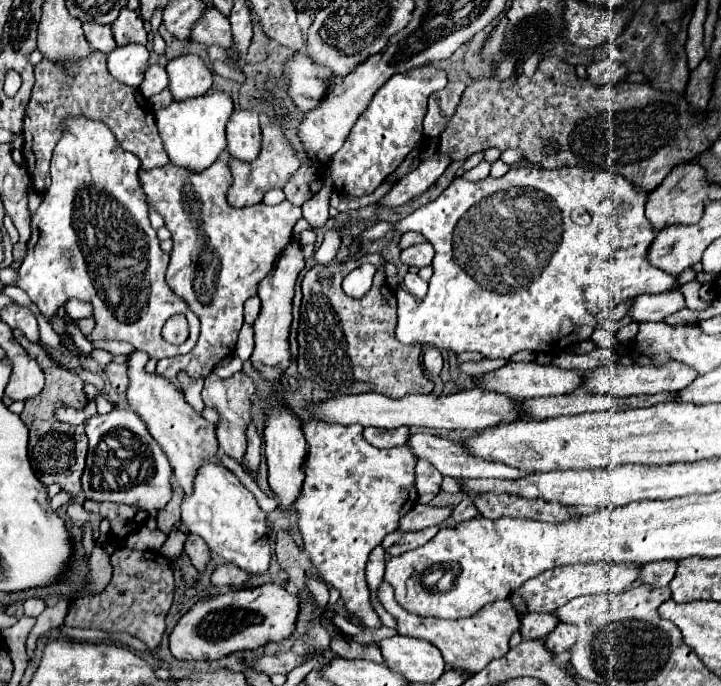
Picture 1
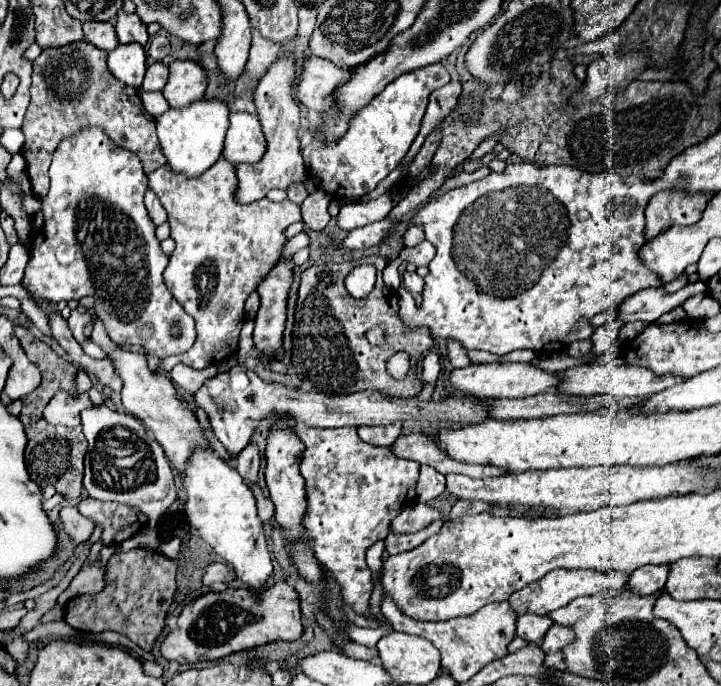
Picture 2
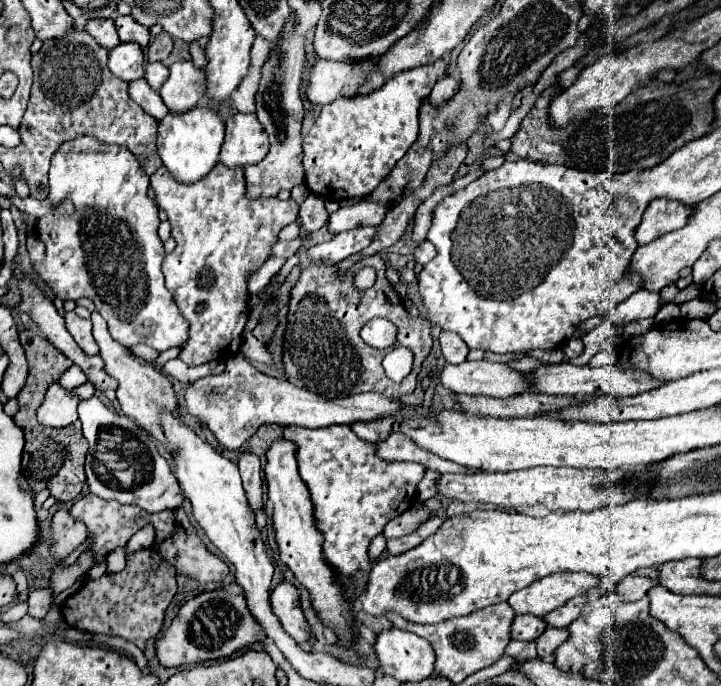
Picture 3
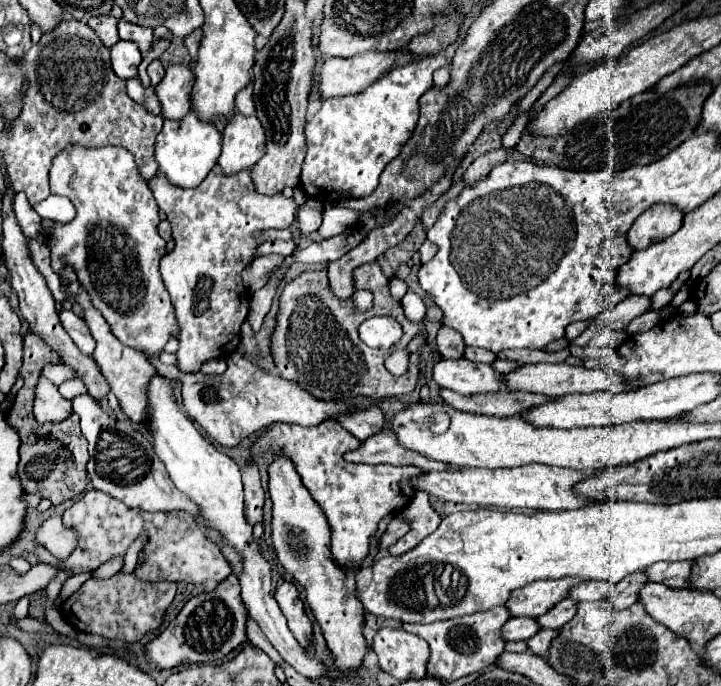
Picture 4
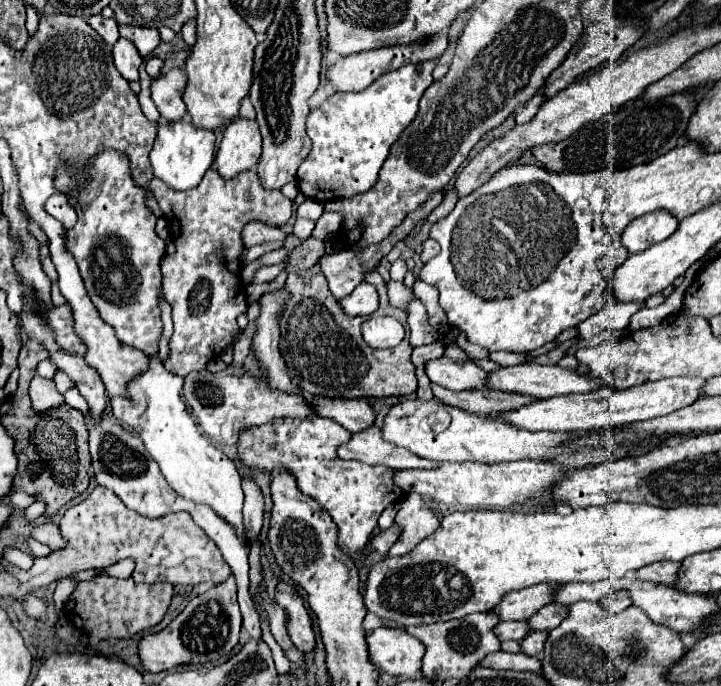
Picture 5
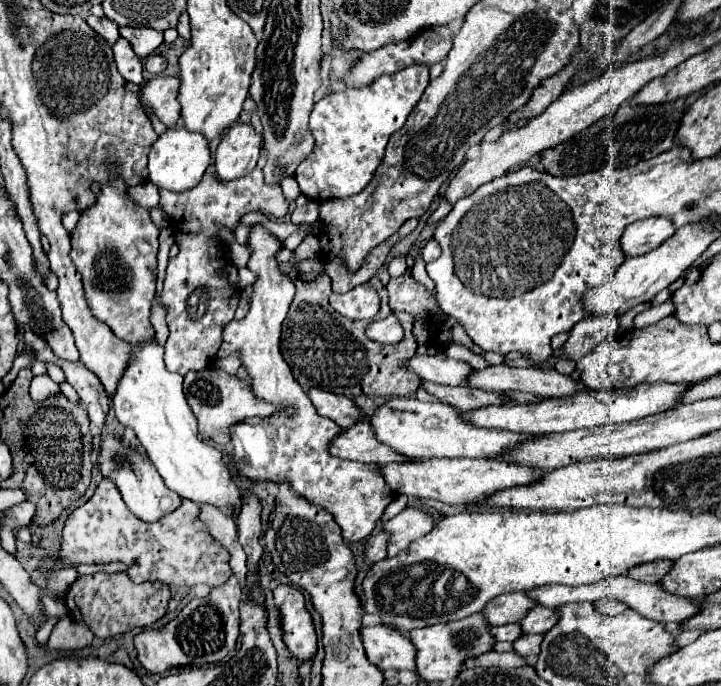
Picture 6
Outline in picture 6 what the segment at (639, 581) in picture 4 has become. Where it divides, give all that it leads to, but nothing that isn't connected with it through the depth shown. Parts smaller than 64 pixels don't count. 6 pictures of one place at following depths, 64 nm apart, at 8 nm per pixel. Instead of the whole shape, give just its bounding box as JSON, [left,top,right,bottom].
[594,600,624,616]

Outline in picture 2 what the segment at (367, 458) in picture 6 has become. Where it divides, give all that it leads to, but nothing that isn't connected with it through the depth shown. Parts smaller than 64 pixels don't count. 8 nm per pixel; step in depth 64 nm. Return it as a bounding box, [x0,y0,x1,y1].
[390,434,500,478]

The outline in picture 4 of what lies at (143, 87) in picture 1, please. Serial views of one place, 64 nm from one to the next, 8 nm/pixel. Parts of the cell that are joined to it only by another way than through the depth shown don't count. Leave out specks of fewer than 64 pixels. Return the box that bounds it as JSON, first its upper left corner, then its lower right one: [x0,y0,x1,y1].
[148,60,164,84]

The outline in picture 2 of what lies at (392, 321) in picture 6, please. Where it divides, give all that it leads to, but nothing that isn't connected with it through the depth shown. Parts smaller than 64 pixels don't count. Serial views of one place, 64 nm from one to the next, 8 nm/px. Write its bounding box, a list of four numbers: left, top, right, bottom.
[366,326,386,346]

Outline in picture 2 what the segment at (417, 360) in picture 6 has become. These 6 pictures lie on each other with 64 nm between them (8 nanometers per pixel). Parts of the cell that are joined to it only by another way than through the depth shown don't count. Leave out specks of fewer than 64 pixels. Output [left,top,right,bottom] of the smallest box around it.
[448,364,558,398]

